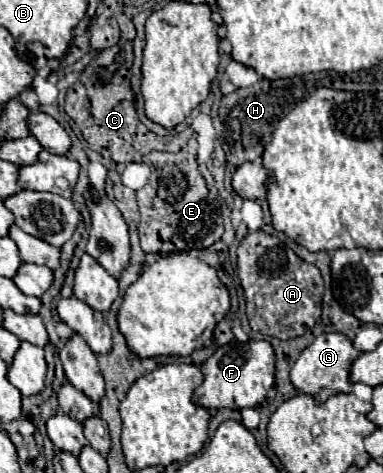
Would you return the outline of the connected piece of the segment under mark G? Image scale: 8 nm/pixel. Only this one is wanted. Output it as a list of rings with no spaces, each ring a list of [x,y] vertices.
[[[321,333],[313,339],[311,345],[307,345],[295,365],[291,367],[291,383],[307,393],[315,395],[319,401],[327,399],[335,393],[351,393],[353,383],[349,379],[351,363],[359,357],[359,351],[353,347],[353,341],[343,333]]]

